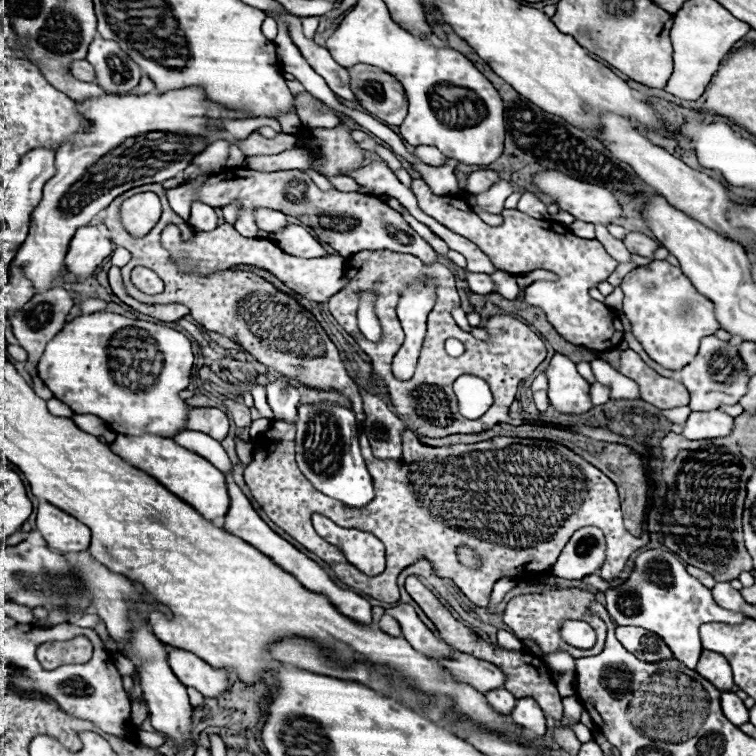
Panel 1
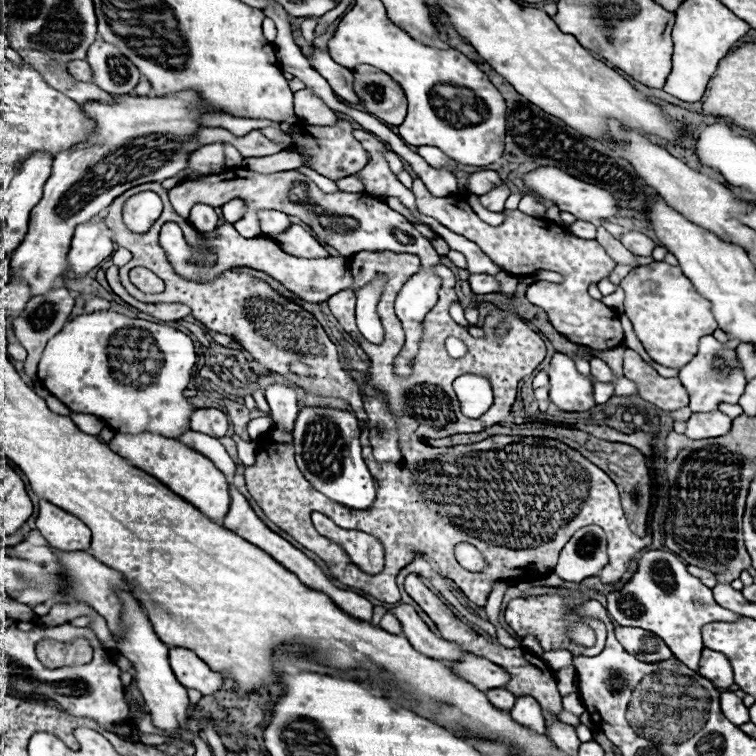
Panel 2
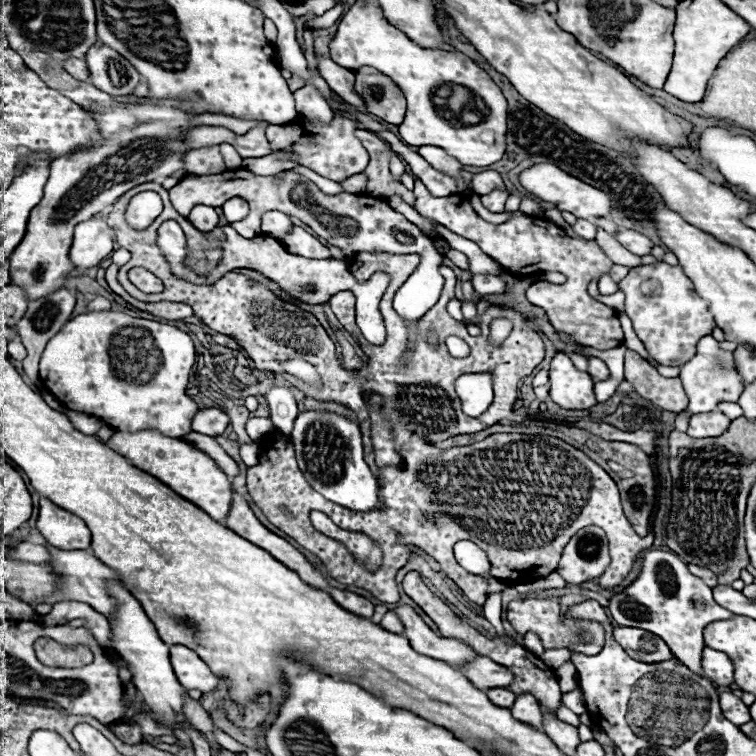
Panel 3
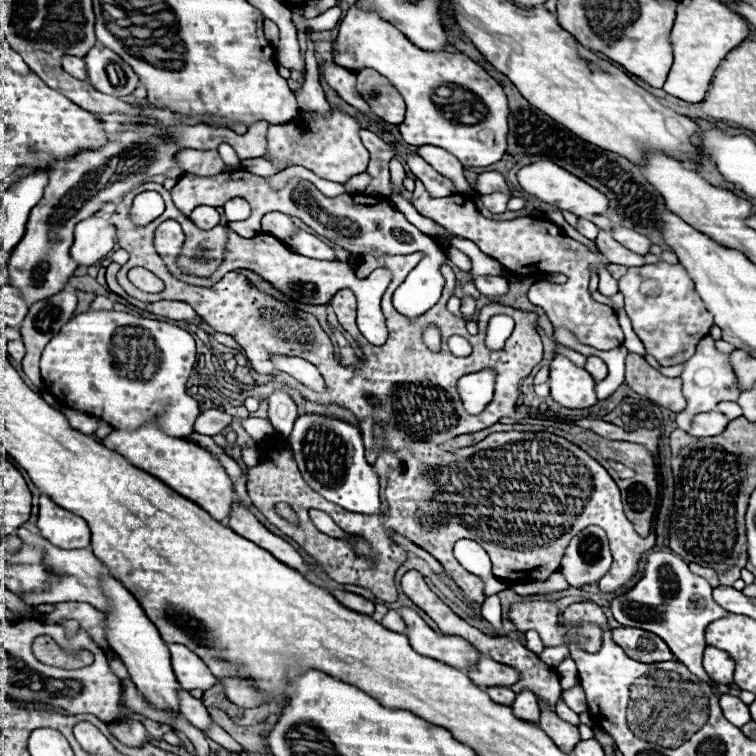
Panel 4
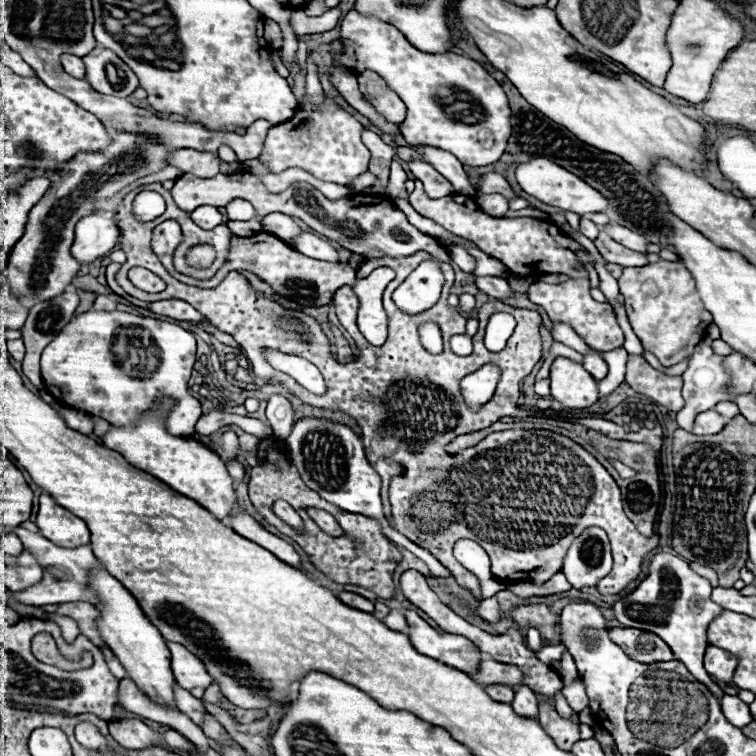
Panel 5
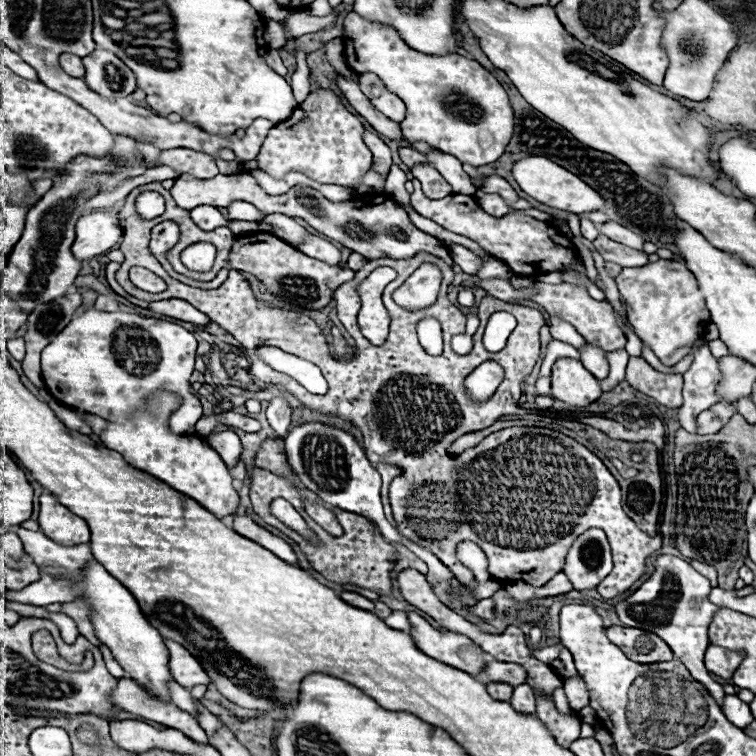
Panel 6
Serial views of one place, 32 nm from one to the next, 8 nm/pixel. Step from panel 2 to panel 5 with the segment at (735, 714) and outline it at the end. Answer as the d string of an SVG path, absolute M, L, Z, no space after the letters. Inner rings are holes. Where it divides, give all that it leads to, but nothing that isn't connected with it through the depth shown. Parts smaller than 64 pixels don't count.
M726 694L722 698L722 712L724 716L738 728L744 728L746 724L752 722L752 714L748 710L748 704L744 704L738 696L730 696Z

